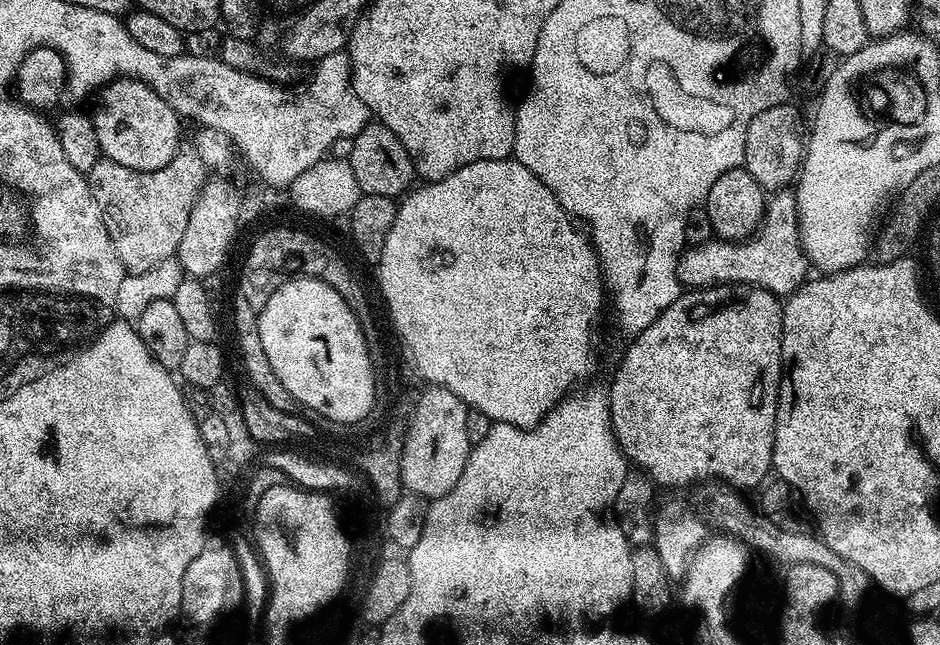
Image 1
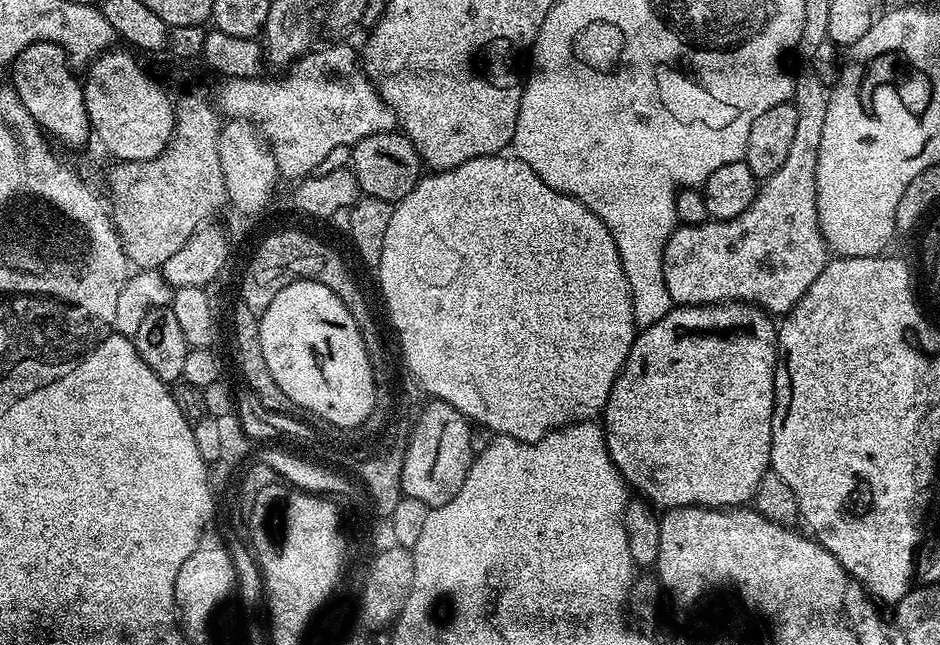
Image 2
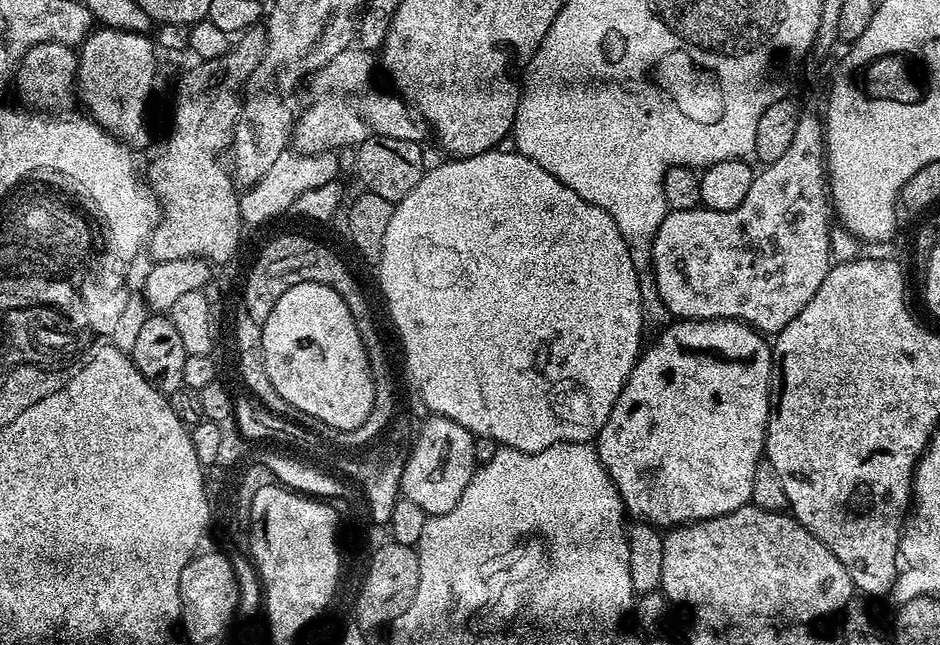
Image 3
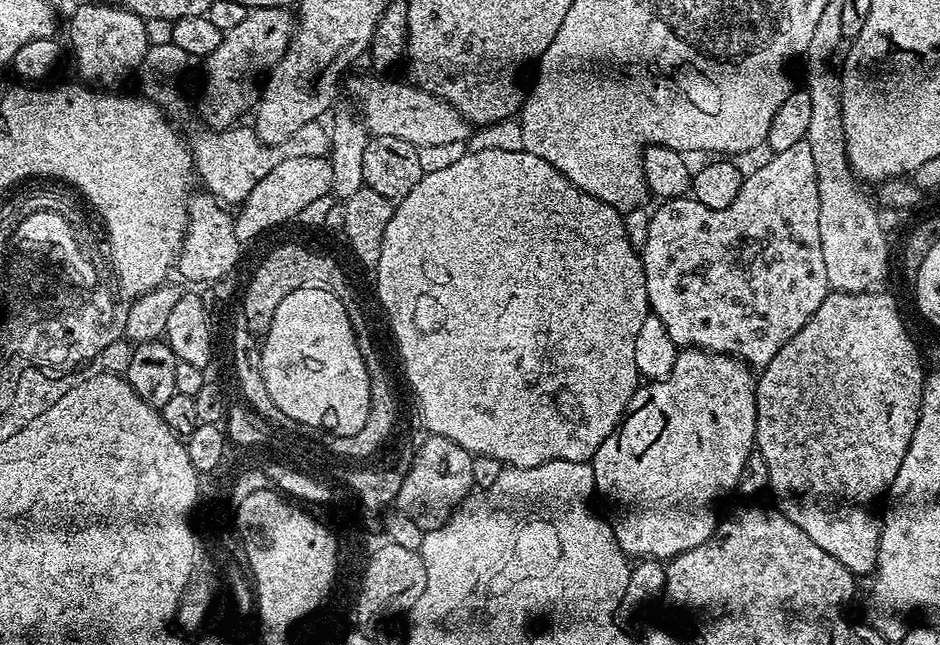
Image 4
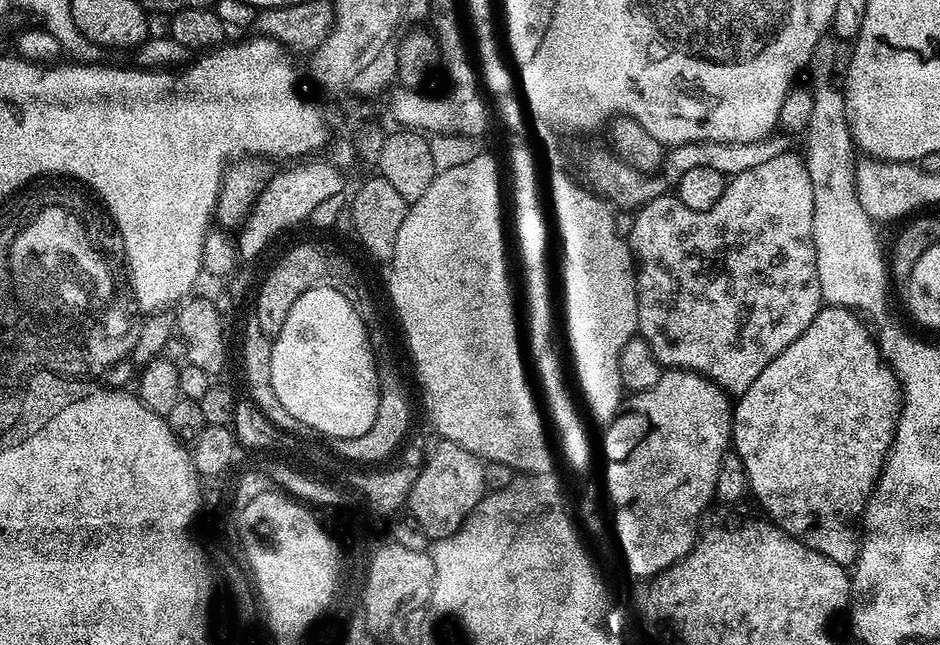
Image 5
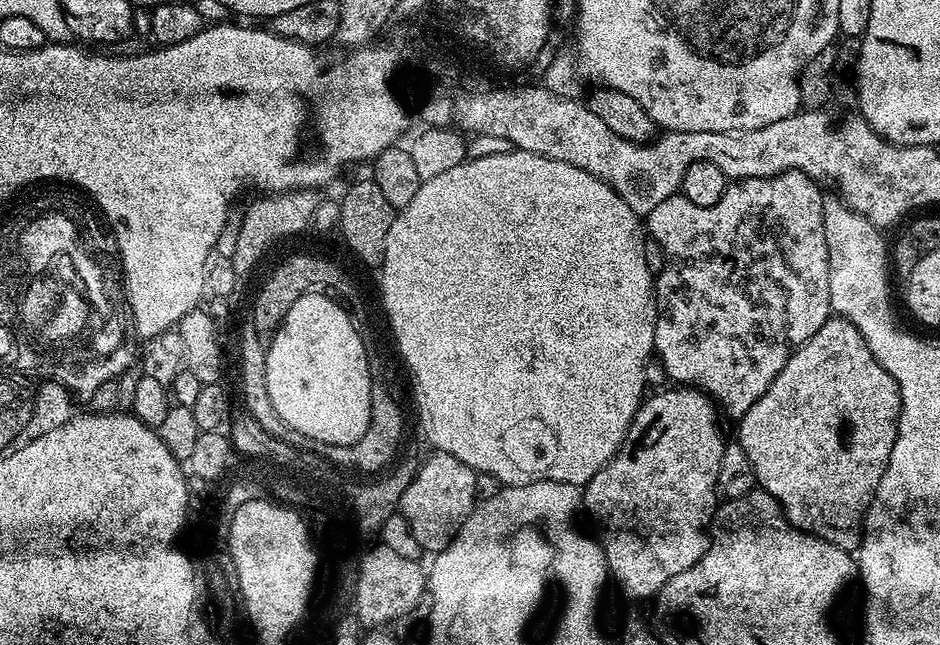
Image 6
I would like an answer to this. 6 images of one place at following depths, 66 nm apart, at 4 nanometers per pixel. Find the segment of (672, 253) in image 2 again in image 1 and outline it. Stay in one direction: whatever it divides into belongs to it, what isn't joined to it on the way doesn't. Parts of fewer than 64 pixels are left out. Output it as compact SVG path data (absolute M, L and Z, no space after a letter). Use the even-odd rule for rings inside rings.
M781 190L779 192L773 192L767 197L766 203L764 205L764 218L760 221L760 227L756 229L755 232L751 233L747 238L743 240L722 240L719 238L713 238L705 242L705 244L694 244L685 247L683 251L679 253L678 259L676 261L676 273L680 279L681 285L685 289L695 290L698 288L703 288L705 286L711 286L714 284L752 284L756 288L761 288L767 292L772 292L778 298L787 298L804 283L806 277L809 275L810 265L808 262L808 257L804 254L804 248L800 245L800 216L796 213L796 193L792 190Z

